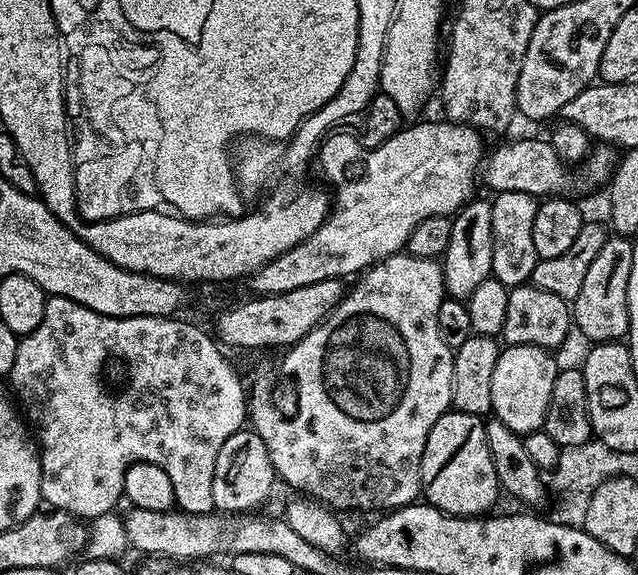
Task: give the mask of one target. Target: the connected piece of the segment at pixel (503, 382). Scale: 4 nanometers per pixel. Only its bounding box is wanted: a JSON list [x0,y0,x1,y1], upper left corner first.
[490,345,558,434]

